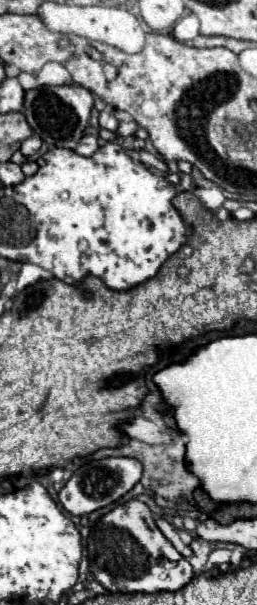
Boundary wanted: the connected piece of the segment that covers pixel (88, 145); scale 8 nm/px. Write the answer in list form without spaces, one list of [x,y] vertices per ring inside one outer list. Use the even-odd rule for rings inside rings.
[[[84,136],[84,138],[78,142],[76,152],[78,152],[80,156],[92,156],[92,154],[96,152],[96,148],[98,148],[98,138],[94,138],[94,136]]]

